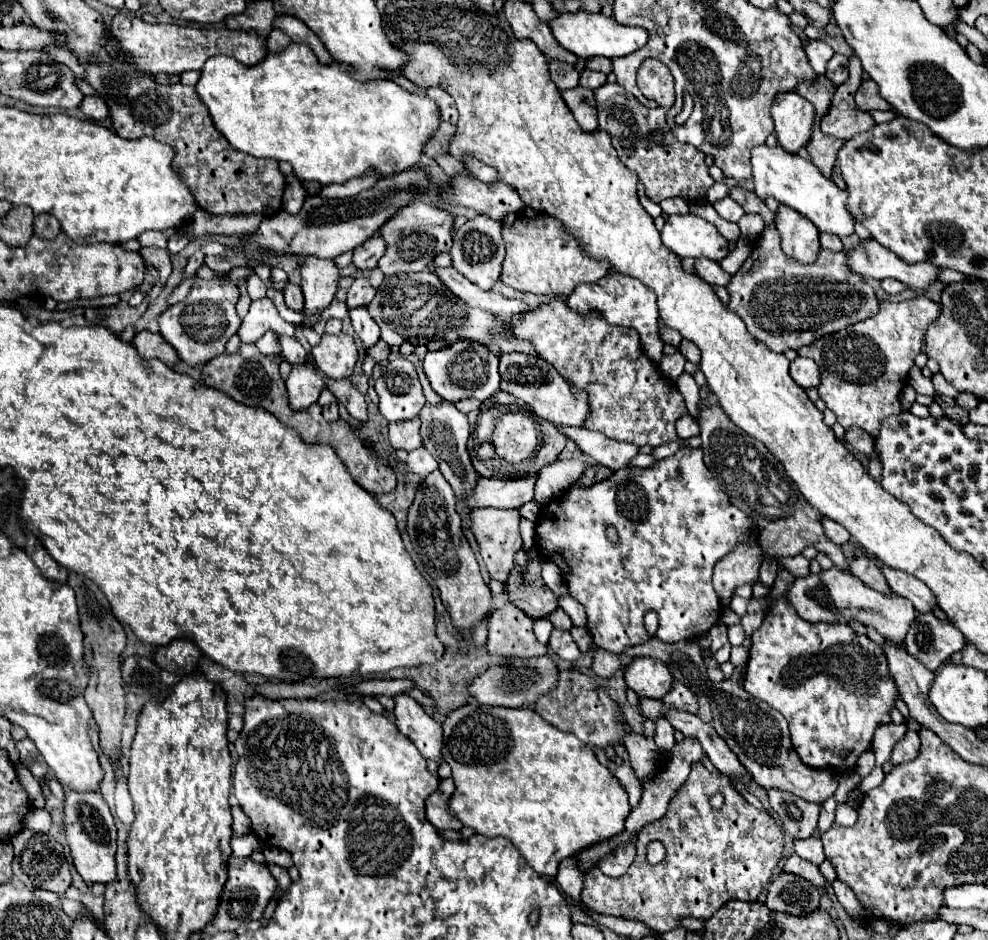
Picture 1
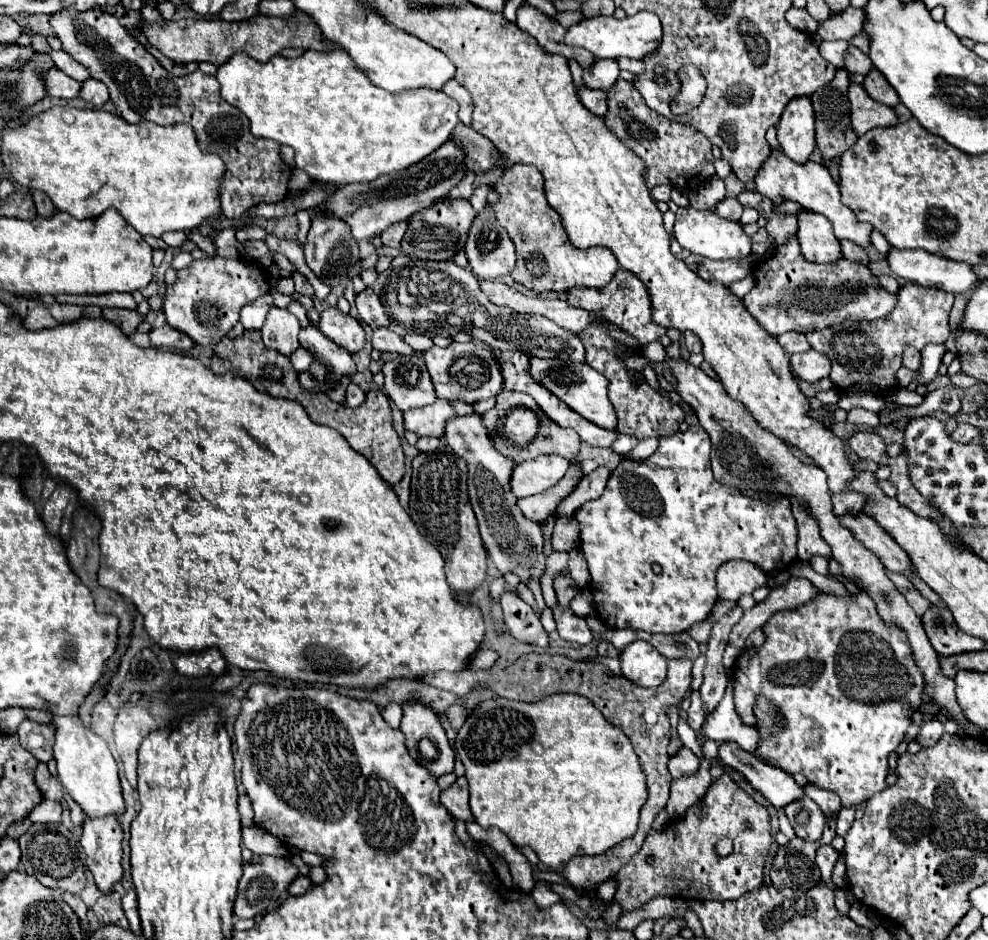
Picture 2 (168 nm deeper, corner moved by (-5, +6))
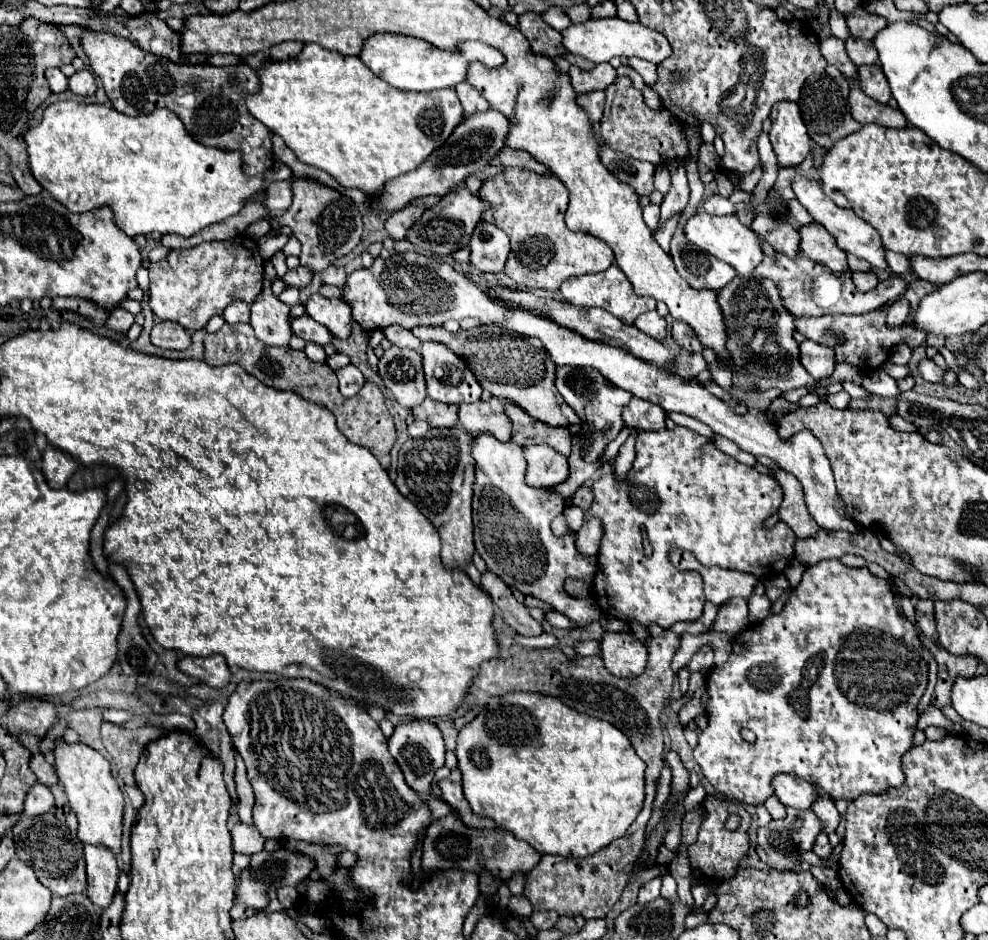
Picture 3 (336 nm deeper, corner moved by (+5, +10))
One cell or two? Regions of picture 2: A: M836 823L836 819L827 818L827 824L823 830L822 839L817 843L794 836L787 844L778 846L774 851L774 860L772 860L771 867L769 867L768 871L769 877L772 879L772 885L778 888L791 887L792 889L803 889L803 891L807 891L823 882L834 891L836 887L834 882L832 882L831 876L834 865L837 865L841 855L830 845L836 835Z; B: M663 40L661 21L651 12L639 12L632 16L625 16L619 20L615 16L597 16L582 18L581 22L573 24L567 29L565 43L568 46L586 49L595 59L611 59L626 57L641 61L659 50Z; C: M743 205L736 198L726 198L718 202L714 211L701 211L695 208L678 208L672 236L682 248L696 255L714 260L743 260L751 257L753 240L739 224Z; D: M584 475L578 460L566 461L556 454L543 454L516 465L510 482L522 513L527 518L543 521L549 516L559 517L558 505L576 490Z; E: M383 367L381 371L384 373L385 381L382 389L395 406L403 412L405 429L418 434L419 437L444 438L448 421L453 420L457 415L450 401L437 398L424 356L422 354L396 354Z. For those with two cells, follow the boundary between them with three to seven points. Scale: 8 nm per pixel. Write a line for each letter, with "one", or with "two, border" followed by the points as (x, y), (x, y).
A: two, border (829, 844), (821, 844), (814, 856), (814, 861), (822, 881)
B: one
C: two, border (713, 212), (722, 217), (738, 221)
D: two, border (569, 461), (566, 471), (555, 484), (539, 493), (519, 499)
E: two, border (437, 398), (428, 405), (413, 407), (403, 412)

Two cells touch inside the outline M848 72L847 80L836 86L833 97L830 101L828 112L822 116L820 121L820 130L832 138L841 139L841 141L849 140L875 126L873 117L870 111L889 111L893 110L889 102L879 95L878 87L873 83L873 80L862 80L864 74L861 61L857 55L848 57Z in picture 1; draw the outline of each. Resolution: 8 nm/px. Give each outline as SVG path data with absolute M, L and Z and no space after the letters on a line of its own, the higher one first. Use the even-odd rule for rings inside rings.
M857 55L848 57L848 72L847 80L836 86L828 112L820 121L821 132L841 141L870 130L876 123L871 113L859 110L854 102L856 90L861 85L861 76L864 74Z
M862 80L859 89L856 90L854 102L856 108L863 112L893 110L889 102L879 95L878 87L873 80Z

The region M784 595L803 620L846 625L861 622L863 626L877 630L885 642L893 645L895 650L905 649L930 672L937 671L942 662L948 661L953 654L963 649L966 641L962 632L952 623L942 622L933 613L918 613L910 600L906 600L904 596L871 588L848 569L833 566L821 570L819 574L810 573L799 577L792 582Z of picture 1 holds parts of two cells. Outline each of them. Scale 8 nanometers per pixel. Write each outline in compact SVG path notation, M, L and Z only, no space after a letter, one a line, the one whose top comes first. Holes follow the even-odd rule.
M835 566L821 570L819 574L810 573L795 579L784 595L799 617L807 622L835 622L846 625L861 622L863 626L877 630L885 642L893 645L895 650L903 648L906 634L918 613L910 600L906 600L904 596L892 591L880 592L880 589L871 588L848 569Z
M917 613L906 634L903 649L922 667L937 671L942 662L964 648L966 638L952 623L942 622L933 613Z

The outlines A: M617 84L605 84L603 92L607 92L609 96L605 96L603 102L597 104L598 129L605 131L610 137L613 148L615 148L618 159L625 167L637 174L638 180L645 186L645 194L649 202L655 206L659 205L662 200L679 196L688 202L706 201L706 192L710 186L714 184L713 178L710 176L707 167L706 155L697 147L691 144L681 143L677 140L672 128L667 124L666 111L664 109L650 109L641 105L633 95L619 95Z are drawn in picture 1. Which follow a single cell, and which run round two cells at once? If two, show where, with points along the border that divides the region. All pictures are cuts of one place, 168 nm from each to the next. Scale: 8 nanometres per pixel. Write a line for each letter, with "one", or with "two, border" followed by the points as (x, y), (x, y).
A: one

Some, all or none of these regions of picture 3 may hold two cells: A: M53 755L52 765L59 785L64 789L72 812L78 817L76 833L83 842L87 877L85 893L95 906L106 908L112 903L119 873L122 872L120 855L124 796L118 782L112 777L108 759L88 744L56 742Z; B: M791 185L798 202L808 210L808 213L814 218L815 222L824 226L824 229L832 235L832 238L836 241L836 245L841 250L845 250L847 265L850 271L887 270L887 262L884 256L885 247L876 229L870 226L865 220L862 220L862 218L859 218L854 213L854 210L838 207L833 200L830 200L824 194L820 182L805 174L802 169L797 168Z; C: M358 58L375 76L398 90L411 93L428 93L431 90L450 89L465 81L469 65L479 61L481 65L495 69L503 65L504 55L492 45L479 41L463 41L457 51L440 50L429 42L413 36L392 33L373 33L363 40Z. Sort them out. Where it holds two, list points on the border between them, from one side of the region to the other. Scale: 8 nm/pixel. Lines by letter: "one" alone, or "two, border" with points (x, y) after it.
A: two, border (83, 843), (103, 844), (119, 858)
B: two, border (845, 252), (848, 251), (857, 257), (861, 257), (873, 268)
C: one

